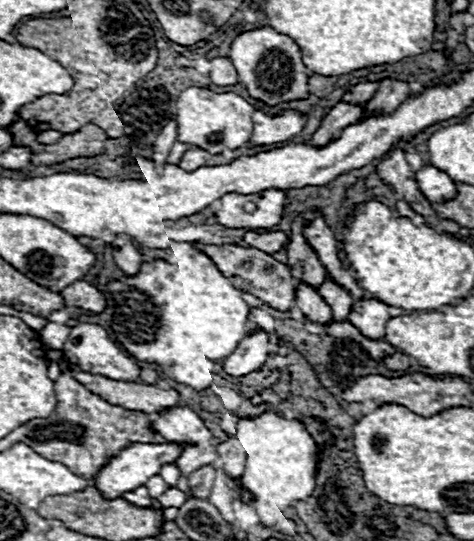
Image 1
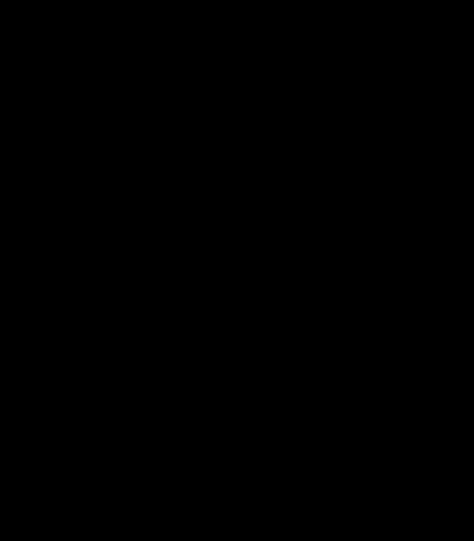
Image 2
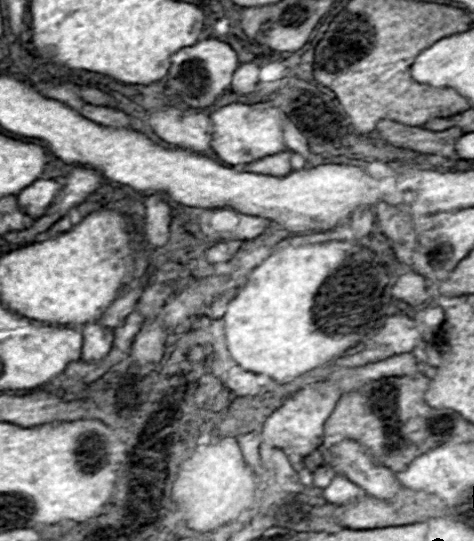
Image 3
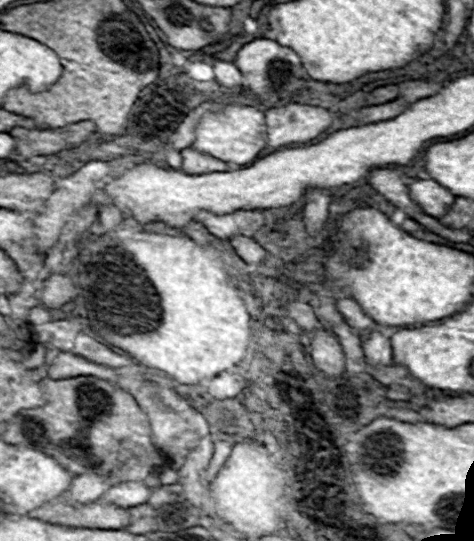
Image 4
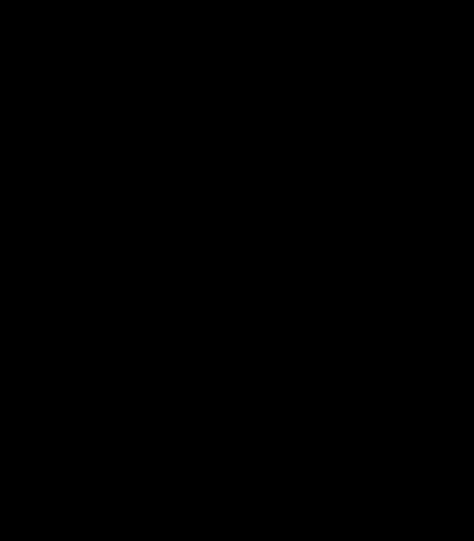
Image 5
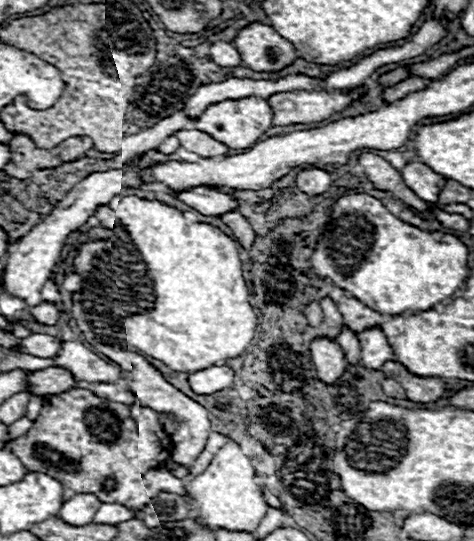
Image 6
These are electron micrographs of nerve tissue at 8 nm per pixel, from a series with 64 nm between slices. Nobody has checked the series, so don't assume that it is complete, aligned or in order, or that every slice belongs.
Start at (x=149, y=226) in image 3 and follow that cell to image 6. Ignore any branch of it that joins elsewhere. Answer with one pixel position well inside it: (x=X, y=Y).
(x=312, y=182)

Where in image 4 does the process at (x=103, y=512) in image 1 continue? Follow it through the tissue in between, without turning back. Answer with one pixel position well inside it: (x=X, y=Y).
(x=63, y=511)

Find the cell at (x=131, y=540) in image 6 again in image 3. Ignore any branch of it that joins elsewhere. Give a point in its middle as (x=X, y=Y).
(x=324, y=516)

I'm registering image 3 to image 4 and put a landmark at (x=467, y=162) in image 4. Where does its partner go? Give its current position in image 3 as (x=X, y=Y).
(x=6, y=162)

